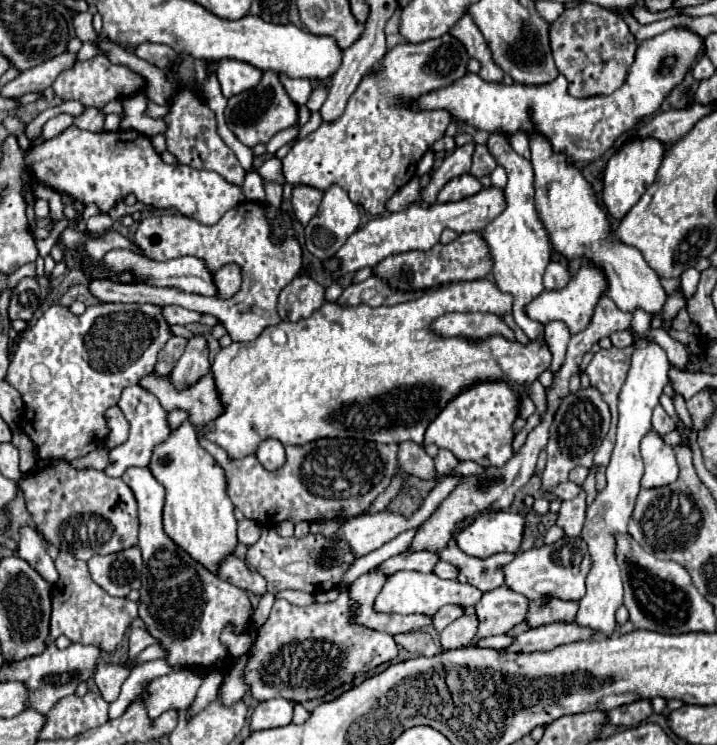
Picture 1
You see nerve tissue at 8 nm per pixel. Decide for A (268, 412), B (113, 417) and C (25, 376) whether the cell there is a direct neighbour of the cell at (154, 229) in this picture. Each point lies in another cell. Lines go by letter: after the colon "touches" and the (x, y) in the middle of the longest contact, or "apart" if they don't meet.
A: touches (259, 334)
B: apart
C: touches (132, 302)

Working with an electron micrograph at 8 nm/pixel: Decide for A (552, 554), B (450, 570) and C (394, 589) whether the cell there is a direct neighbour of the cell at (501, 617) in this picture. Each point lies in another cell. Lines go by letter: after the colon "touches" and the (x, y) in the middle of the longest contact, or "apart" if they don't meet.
A: touches (517, 591)
B: apart
C: touches (478, 599)

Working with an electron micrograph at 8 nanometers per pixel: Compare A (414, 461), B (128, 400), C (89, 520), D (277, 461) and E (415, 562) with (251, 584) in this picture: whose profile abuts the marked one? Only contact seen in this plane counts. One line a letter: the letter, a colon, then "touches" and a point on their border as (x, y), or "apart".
A: apart
B: apart
C: apart
D: apart
E: apart

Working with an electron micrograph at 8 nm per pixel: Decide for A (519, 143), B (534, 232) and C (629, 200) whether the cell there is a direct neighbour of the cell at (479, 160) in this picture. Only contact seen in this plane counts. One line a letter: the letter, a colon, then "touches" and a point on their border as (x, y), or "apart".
A: apart
B: touches (491, 154)
C: apart

